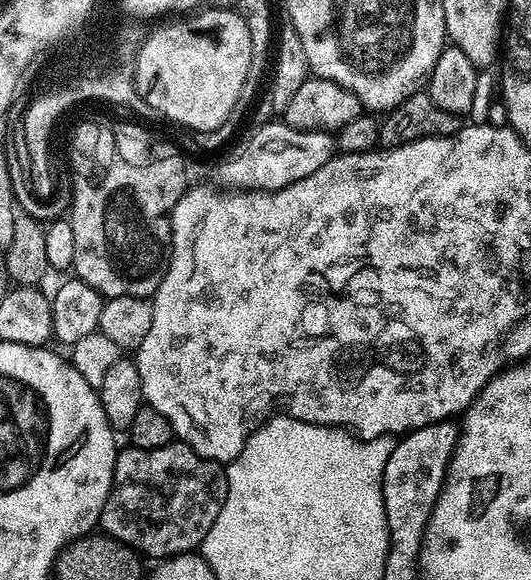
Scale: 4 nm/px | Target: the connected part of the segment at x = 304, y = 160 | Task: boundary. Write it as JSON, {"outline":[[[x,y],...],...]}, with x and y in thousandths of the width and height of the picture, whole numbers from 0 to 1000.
{"outline":[[[542,212],[499,219],[488,226],[465,250],[458,250],[443,267],[414,276],[405,295],[403,310],[420,322],[444,324],[454,321],[461,326],[484,326],[490,329],[510,331],[522,326],[533,326],[567,307],[580,305],[591,295],[601,293],[618,279],[620,272],[631,267],[635,247],[629,234],[618,224],[603,222],[563,222]]]}

